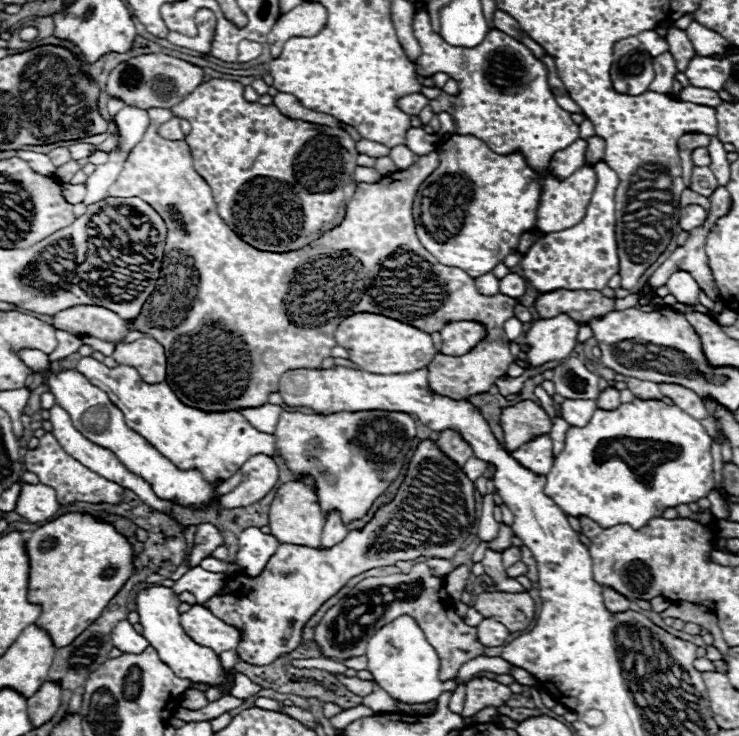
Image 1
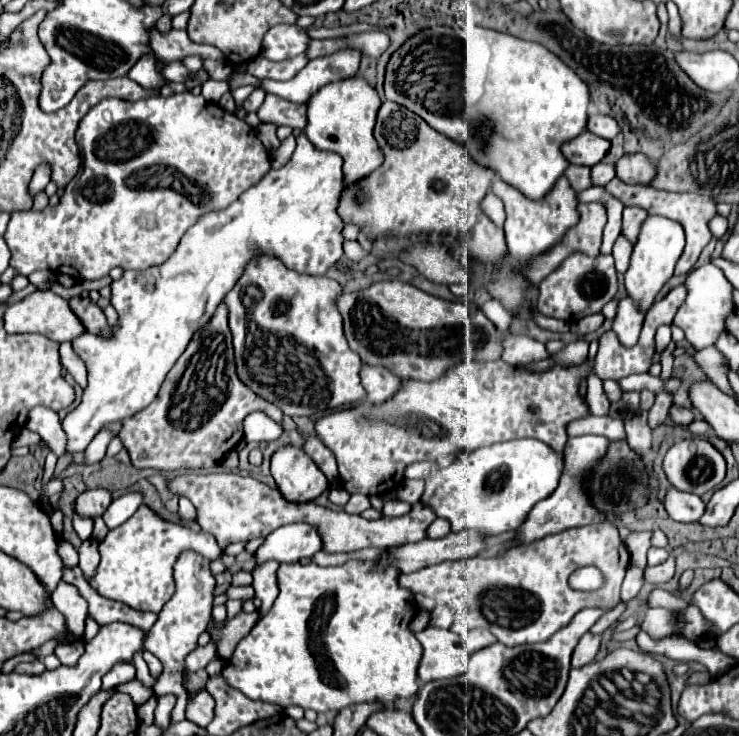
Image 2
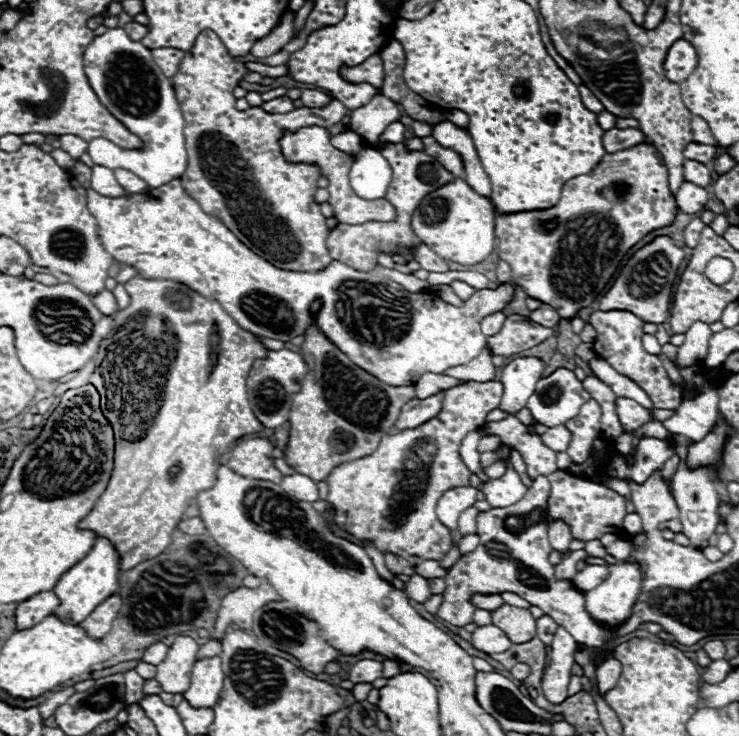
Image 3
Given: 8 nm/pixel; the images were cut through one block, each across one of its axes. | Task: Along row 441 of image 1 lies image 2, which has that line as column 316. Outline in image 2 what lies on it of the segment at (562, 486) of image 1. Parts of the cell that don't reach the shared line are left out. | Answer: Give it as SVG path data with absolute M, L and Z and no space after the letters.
M300 562L296 564L288 564L288 566L280 566L278 568L278 588L280 594L272 606L272 610L266 614L266 618L262 618L262 622L258 622L244 638L242 642L238 642L232 658L226 662L222 676L226 680L228 686L240 690L242 694L246 694L252 700L262 700L262 702L272 702L278 704L282 708L288 708L292 704L302 706L304 710L312 708L316 712L328 712L328 710L342 710L350 704L358 704L358 702L374 702L374 700L382 700L386 706L392 704L394 698L402 696L408 698L412 694L416 694L420 690L420 680L416 674L418 668L418 660L422 654L422 646L416 640L416 636L408 630L410 620L416 614L416 606L414 606L414 596L412 592L404 590L398 586L398 570L386 570L386 572L372 572L374 566L370 566L370 562L346 562L344 566L316 566L316 564L306 564L302 566Z

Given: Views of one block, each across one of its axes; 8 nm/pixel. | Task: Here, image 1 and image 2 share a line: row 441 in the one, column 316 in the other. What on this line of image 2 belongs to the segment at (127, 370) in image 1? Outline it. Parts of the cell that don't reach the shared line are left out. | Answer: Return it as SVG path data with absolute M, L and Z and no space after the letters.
M304 132L296 138L296 150L290 162L278 170L270 170L256 186L248 188L234 204L226 210L210 212L202 216L188 232L182 236L176 252L162 264L142 272L128 270L124 276L110 286L114 286L114 308L118 312L118 322L112 326L110 336L83 334L72 346L76 354L86 362L88 386L82 392L82 402L66 414L62 420L62 430L66 434L66 454L82 452L92 438L112 422L126 420L130 414L144 410L158 394L168 370L182 356L194 332L200 330L214 314L218 304L224 300L228 290L242 276L248 260L258 254L270 254L280 258L288 268L300 274L326 274L332 264L344 256L342 226L344 222L336 214L340 190L342 190L342 156L334 152L318 150Z

